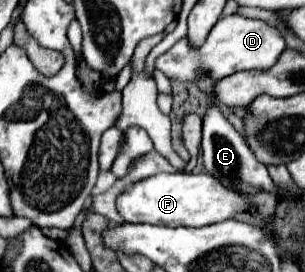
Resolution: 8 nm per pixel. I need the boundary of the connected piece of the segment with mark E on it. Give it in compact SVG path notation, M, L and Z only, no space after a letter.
M199 71L195 85L199 87L201 93L207 95L209 99L209 107L205 111L203 117L203 141L201 141L201 151L203 151L203 165L207 169L207 173L211 173L213 177L217 177L219 181L223 181L225 185L235 185L239 187L243 193L253 195L257 187L265 187L271 193L275 193L273 181L267 173L267 167L261 165L261 161L255 157L255 153L249 149L245 137L241 133L235 131L235 127L227 121L227 117L223 115L217 99L215 99L215 79L209 77L207 71Z

